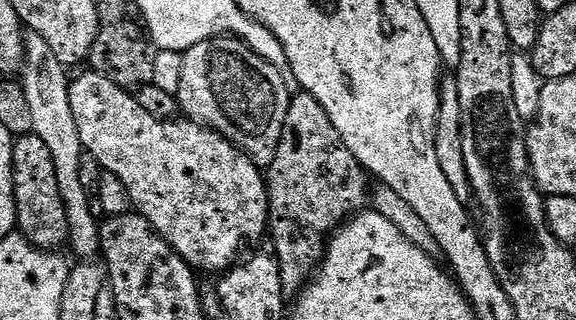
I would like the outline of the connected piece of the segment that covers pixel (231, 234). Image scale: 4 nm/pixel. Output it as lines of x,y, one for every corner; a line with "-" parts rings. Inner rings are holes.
90,69
84,70
84,75
74,76
71,79
69,89
69,105
73,109
73,121
77,121
77,133
81,133
81,145
86,154
92,155
99,162
104,172
113,174
118,180
122,181
128,190
131,198
131,206
144,219
149,221
149,225
155,232
166,241
171,248
176,251
188,265
196,272
219,271
226,273
235,266
240,258
239,250
243,247
243,239
248,239
251,243
259,243
269,231
269,212
267,209
267,181
264,172
256,163
239,148
219,135
210,127
204,127
201,123
193,123
186,118
178,117
171,120
158,120
152,114
147,113
139,104
138,98
128,88
118,87
109,77
105,77
100,71

